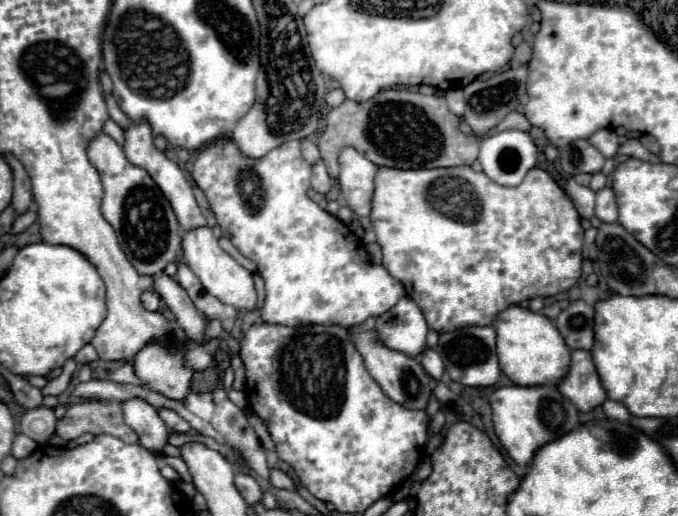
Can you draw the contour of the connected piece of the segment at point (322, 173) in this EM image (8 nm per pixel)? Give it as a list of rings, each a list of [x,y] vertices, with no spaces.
[[[319,160],[315,166],[313,166],[313,176],[311,176],[311,188],[315,192],[321,192],[321,194],[327,194],[329,188],[331,188],[331,176],[327,174],[327,168],[325,168],[325,162]]]

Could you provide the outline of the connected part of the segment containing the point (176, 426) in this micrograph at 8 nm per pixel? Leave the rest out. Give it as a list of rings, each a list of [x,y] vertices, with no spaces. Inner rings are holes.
[[[159,408],[159,416],[163,418],[163,422],[169,426],[169,430],[173,432],[189,432],[191,426],[187,420],[183,420],[175,410],[169,408]]]

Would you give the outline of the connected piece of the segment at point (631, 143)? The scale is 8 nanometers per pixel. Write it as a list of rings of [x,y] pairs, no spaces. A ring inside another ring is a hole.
[[[627,140],[621,148],[623,148],[623,154],[625,156],[635,156],[639,160],[649,160],[649,162],[659,162],[655,158],[655,154],[651,154],[639,140]]]

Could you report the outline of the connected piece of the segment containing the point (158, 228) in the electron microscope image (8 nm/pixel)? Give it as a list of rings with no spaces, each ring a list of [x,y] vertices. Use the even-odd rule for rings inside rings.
[[[99,132],[89,140],[87,156],[101,174],[101,182],[105,190],[101,212],[105,220],[113,226],[121,250],[125,252],[129,262],[137,268],[137,272],[157,274],[169,262],[175,262],[175,252],[181,244],[179,220],[169,200],[163,196],[163,192],[157,190],[153,178],[143,168],[131,164],[125,158],[123,148],[105,132]]]

